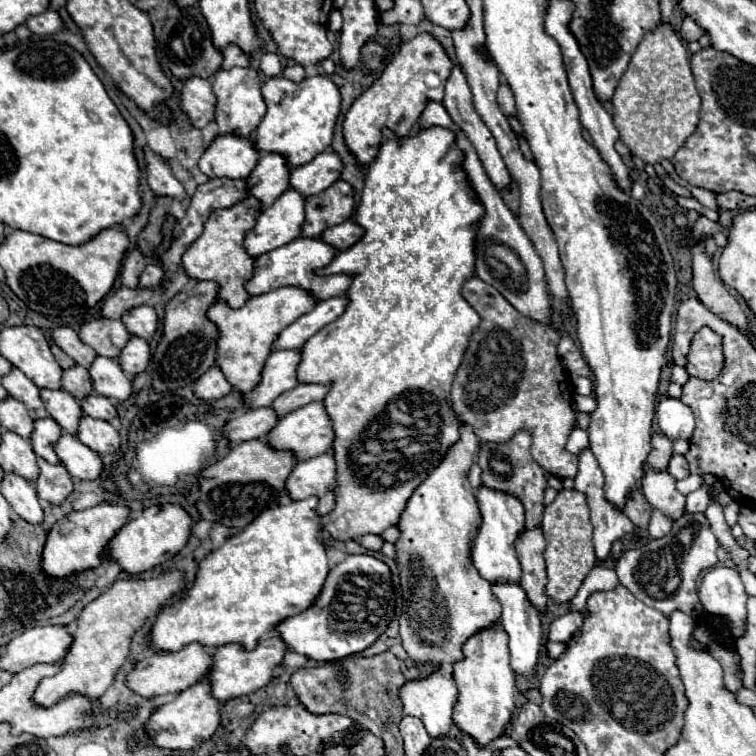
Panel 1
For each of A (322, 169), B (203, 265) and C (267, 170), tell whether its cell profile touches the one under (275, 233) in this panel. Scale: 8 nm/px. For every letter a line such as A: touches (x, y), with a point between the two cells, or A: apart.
A: touches (297, 191)
B: touches (245, 235)
C: touches (275, 199)

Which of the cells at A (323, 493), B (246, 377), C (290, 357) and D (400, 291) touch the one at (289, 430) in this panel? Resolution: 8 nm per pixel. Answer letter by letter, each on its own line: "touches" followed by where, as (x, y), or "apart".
A: touches (313, 456)
B: apart
C: apart
D: touches (330, 424)

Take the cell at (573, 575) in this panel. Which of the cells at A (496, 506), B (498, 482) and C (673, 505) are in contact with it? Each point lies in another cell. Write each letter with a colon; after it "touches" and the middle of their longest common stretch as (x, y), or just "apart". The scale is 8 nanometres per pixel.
A: apart
B: touches (542, 517)
C: apart

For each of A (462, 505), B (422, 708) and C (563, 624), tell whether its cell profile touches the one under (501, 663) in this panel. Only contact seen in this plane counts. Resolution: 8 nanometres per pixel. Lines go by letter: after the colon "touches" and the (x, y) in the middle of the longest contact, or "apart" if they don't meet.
A: touches (470, 636)
B: touches (456, 698)
C: apart

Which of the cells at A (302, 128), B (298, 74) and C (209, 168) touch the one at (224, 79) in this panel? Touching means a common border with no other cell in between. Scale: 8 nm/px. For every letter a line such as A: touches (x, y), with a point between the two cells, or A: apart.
A: touches (265, 111)
B: apart
C: touches (234, 135)

